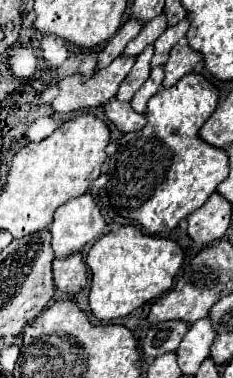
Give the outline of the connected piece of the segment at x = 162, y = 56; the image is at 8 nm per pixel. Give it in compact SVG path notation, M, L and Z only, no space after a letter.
M182 19L178 25L174 25L172 29L166 29L166 31L156 39L156 43L154 43L154 57L152 57L152 61L150 61L152 67L164 65L164 63L168 61L170 49L172 49L178 41L184 39L184 35L186 35L186 31L188 31L188 25L190 25L190 21L188 21L188 19Z

